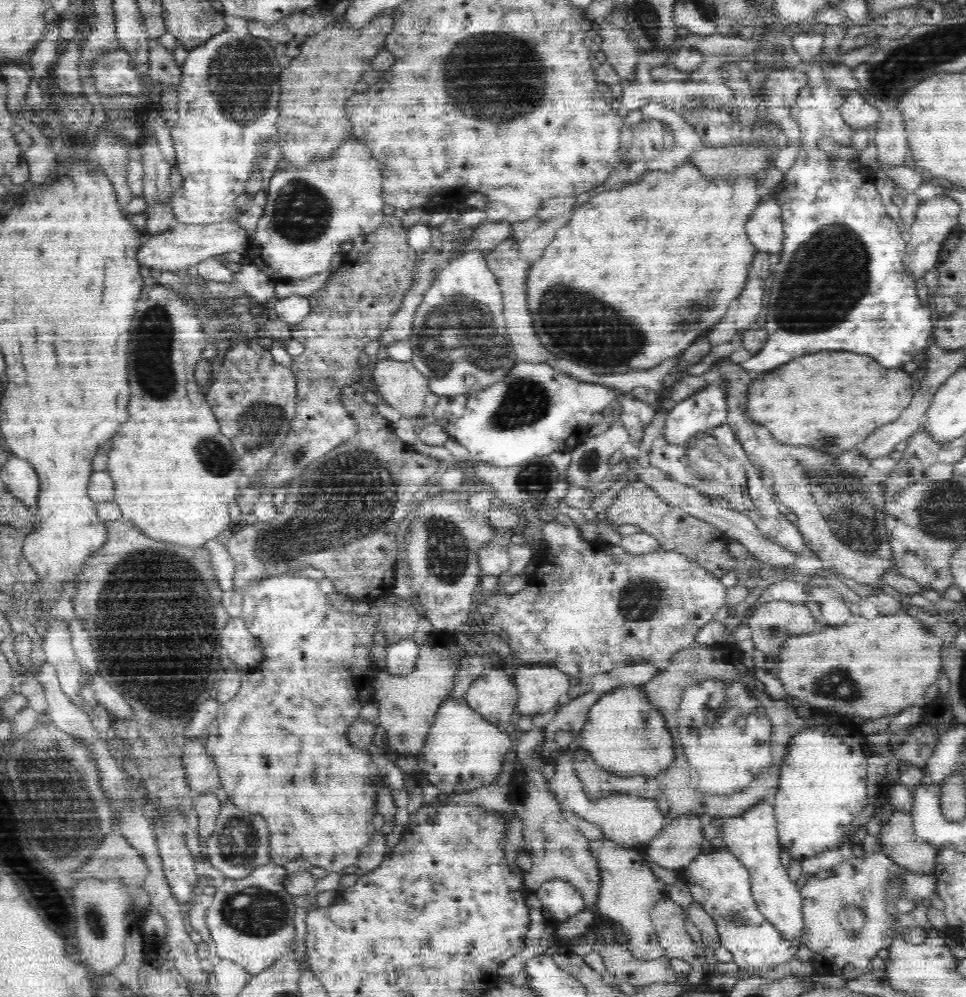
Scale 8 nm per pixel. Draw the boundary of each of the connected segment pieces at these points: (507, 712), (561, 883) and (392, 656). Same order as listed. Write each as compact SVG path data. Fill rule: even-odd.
M487 668L466 692L465 701L490 722L511 726L516 718L518 689L506 670Z
M550 878L535 891L559 922L568 920L574 913L586 908L581 892L567 880Z
M411 637L386 644L386 666L390 674L407 675L419 656L419 646Z

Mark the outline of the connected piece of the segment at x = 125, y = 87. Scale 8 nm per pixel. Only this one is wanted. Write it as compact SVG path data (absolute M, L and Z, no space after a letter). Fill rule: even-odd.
M122 49L115 53L102 57L95 62L96 70L93 69L93 80L96 80L97 90L100 94L116 96L128 92L131 95L140 95L140 79L132 65L128 64L128 56Z

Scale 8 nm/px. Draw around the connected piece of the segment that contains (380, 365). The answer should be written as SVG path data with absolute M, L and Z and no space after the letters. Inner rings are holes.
M393 358L378 360L373 370L373 381L369 385L386 403L398 410L401 416L418 416L420 410L425 407L426 396L431 392L428 379L411 360L404 362Z

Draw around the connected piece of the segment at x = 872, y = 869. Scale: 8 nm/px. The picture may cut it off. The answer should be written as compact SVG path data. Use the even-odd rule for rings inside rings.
M868 852L862 856L856 854L850 862L842 862L837 868L837 873L831 878L815 879L808 878L805 883L799 883L799 891L802 895L802 906L804 918L807 921L807 936L803 938L803 943L814 952L814 962L816 964L834 964L834 974L841 979L854 979L861 974L871 970L870 962L876 957L877 952L886 948L890 944L890 932L888 928L887 906L884 904L884 878L889 875L902 875L907 881L907 890L911 896L930 896L935 893L936 883L932 874L914 873L896 863L887 852ZM858 908L864 916L864 923L857 931L845 921L844 910L854 910Z

